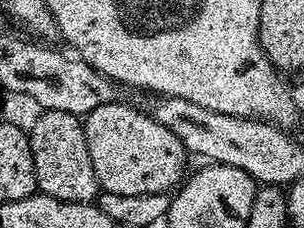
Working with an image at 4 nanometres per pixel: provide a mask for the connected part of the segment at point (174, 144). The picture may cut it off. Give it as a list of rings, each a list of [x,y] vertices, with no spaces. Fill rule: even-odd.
[[[118,101],[99,105],[99,109],[84,116],[83,122],[87,153],[91,153],[91,165],[95,165],[95,177],[101,191],[124,195],[169,193],[182,182],[186,174],[186,149],[179,137],[175,137],[171,129],[159,125],[152,114],[145,112],[144,115],[124,101]]]

